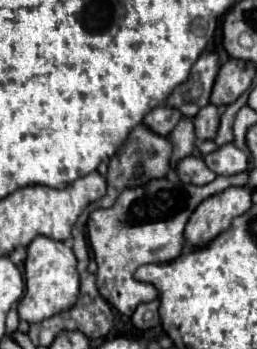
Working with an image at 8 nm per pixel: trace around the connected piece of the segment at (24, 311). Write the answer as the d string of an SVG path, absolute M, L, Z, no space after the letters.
M36 237L28 245L28 257L24 263L26 293L18 303L20 321L38 323L56 313L70 309L80 293L80 277L76 271L76 257L70 241L54 241L50 237Z

